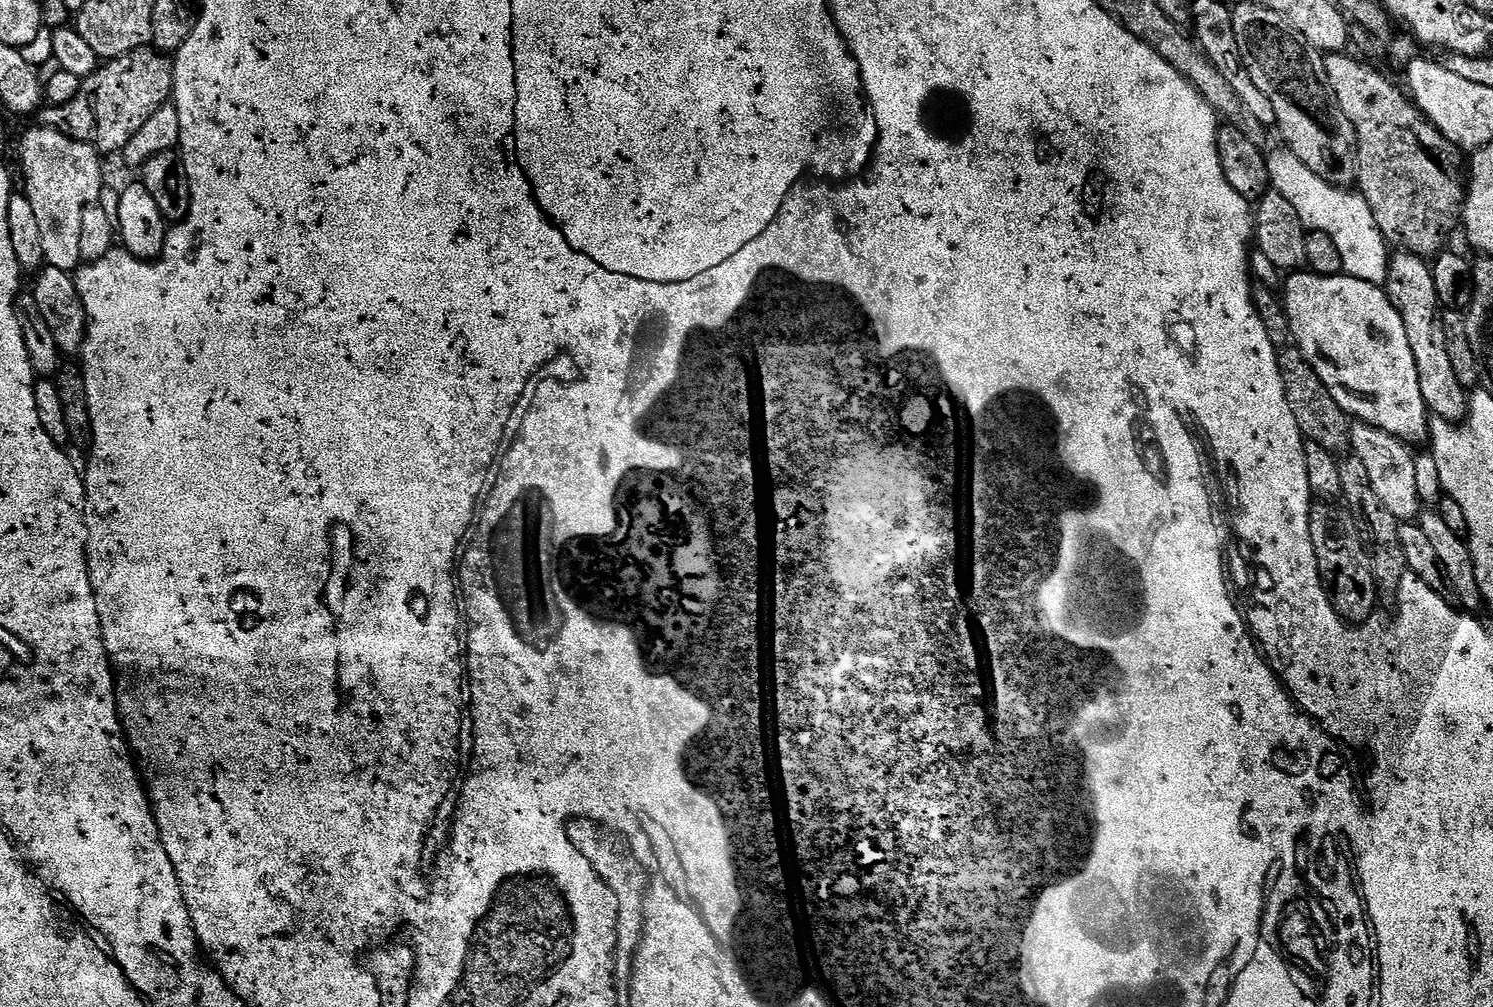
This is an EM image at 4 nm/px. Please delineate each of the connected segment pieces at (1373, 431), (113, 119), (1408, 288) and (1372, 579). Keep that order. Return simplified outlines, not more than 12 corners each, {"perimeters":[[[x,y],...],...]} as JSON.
{"perimeters":[[[1359,422],[1350,448],[1396,520],[1422,511],[1416,456]],[[152,46],[81,79],[39,123],[120,154],[172,100],[176,69]],[[1388,261],[1386,291],[1414,350],[1422,398],[1442,420],[1470,412],[1429,261]],[[1313,503],[1310,538],[1332,609],[1362,624],[1376,573],[1356,520]]]}

